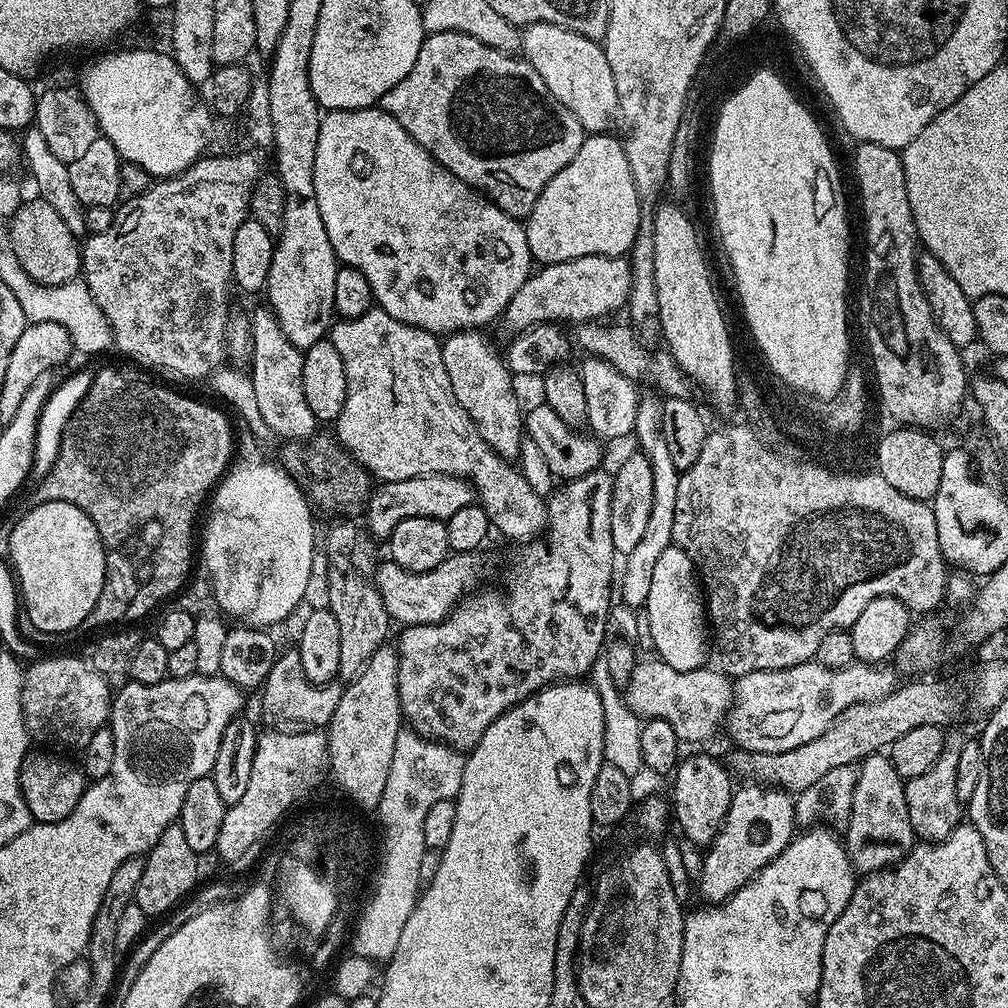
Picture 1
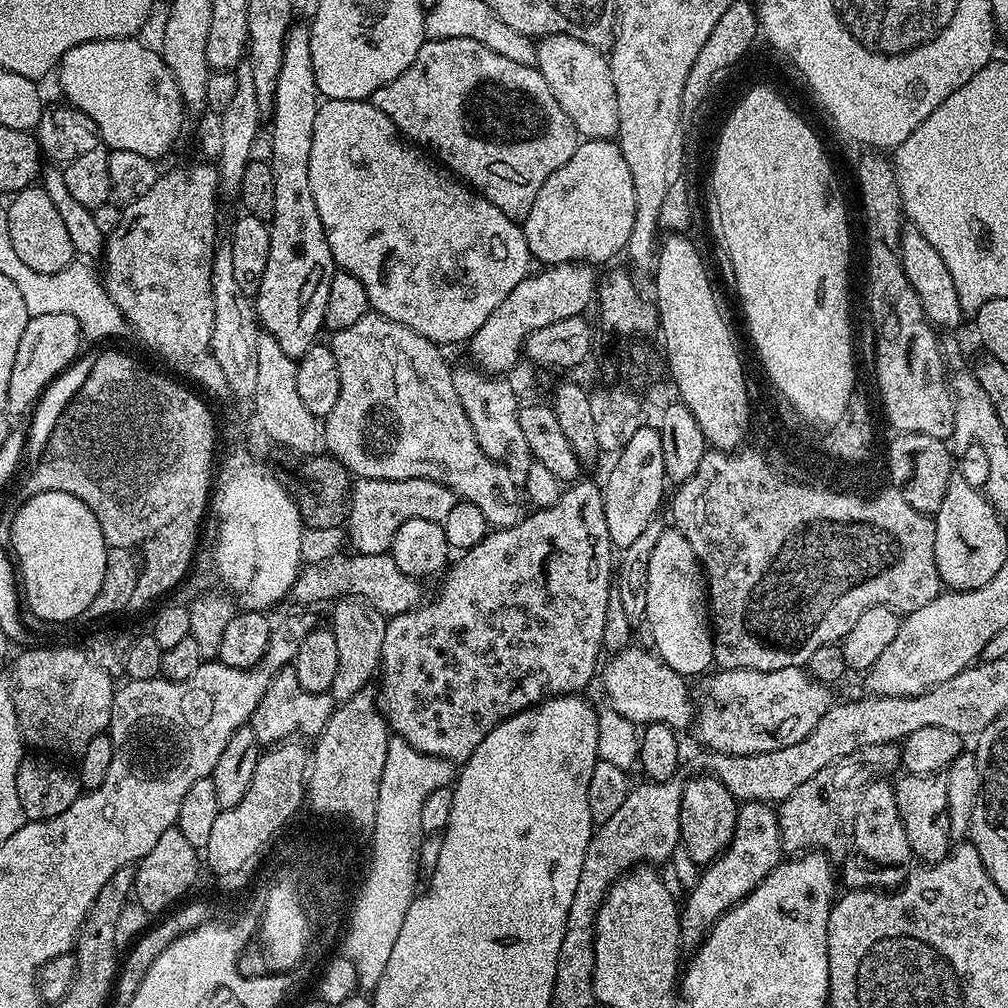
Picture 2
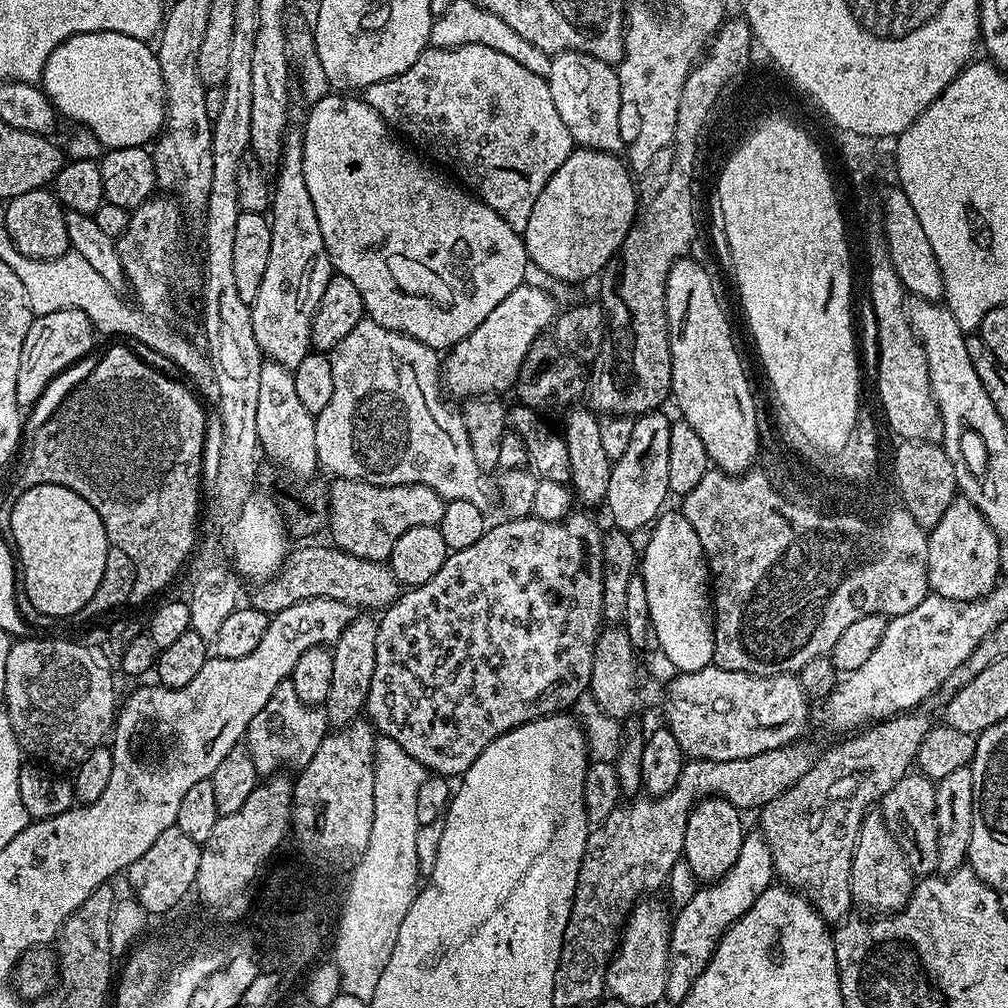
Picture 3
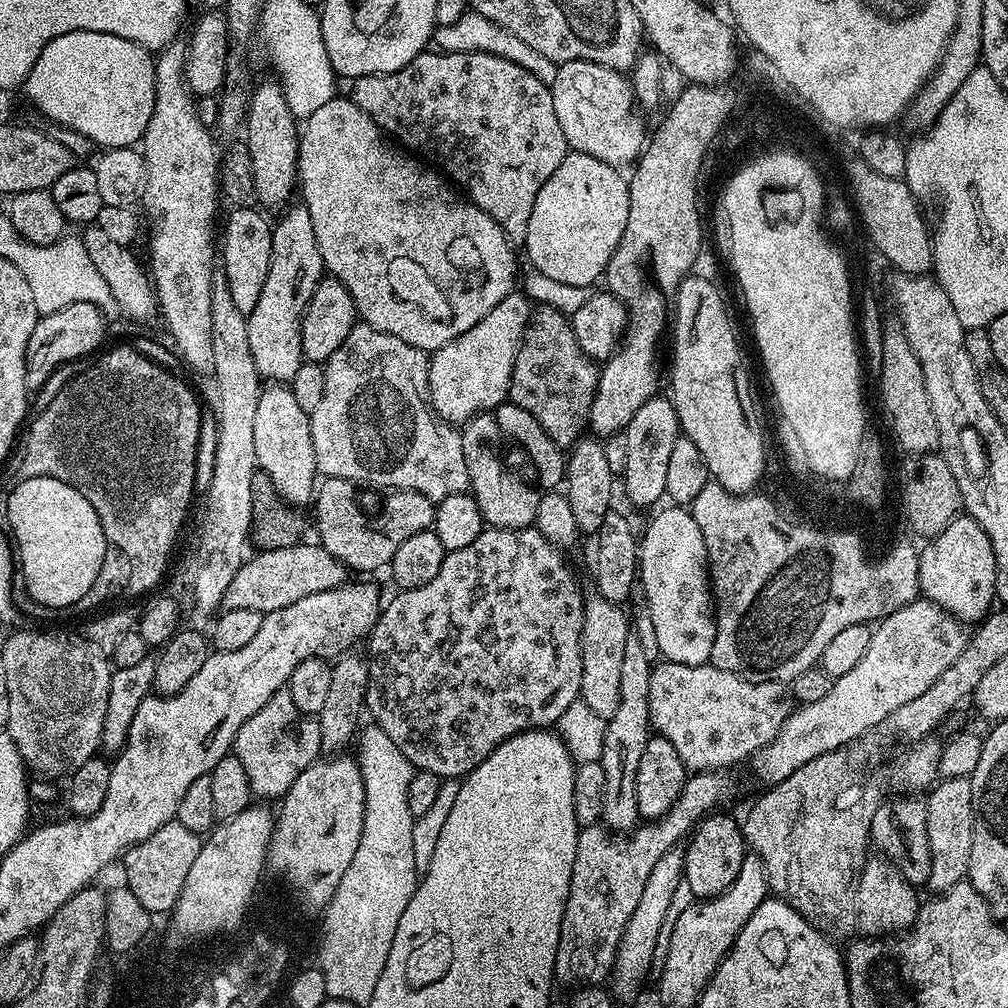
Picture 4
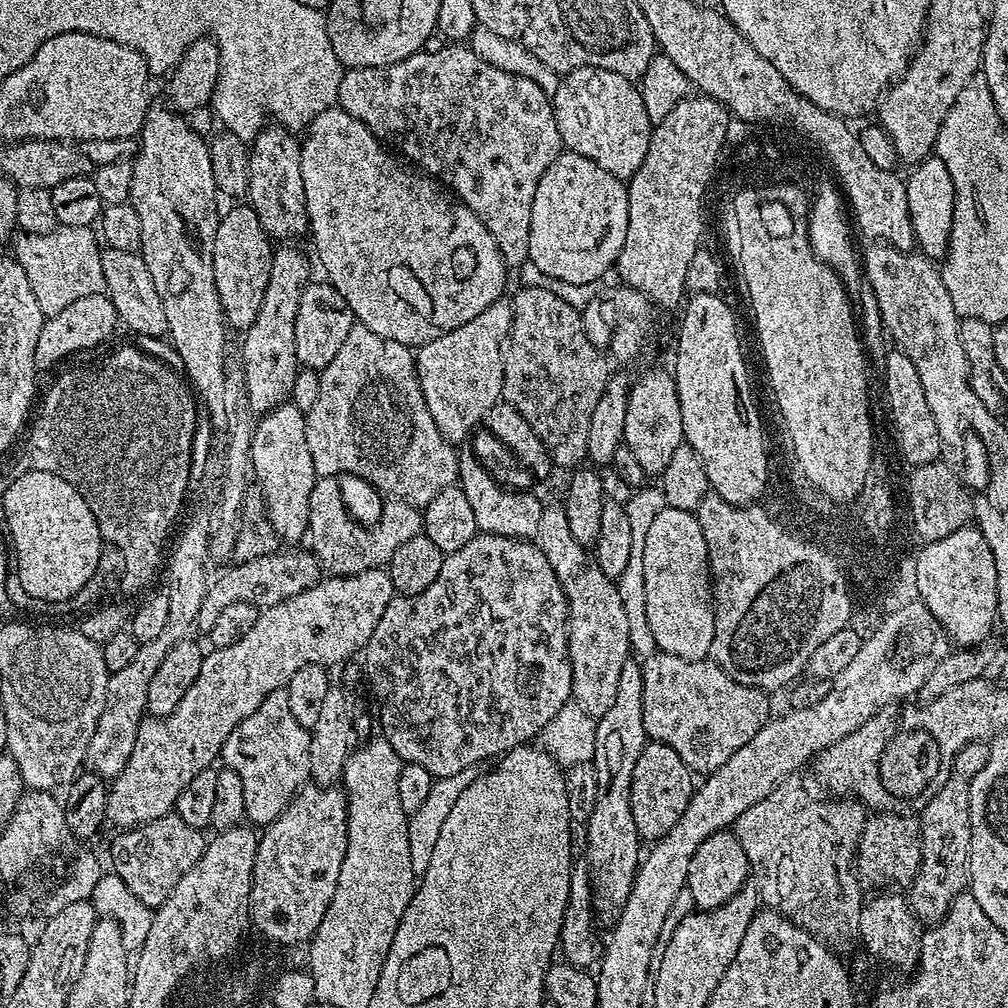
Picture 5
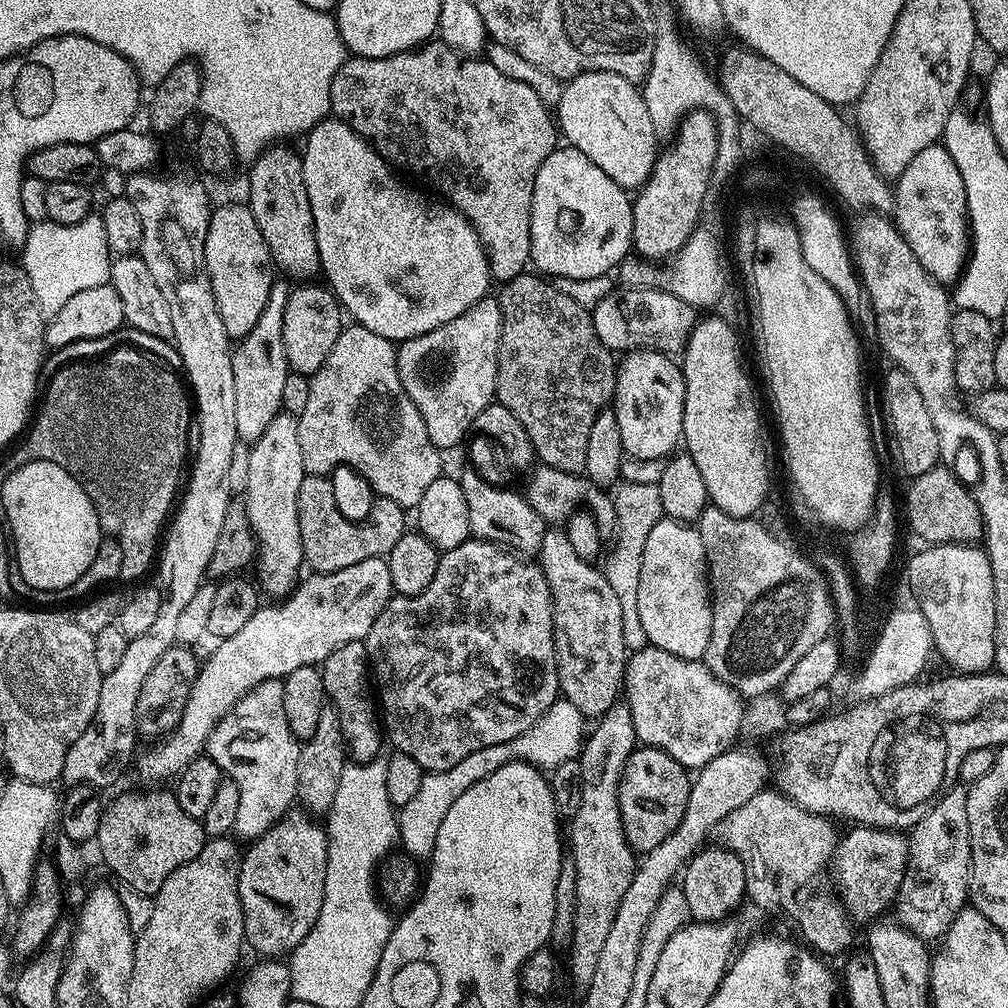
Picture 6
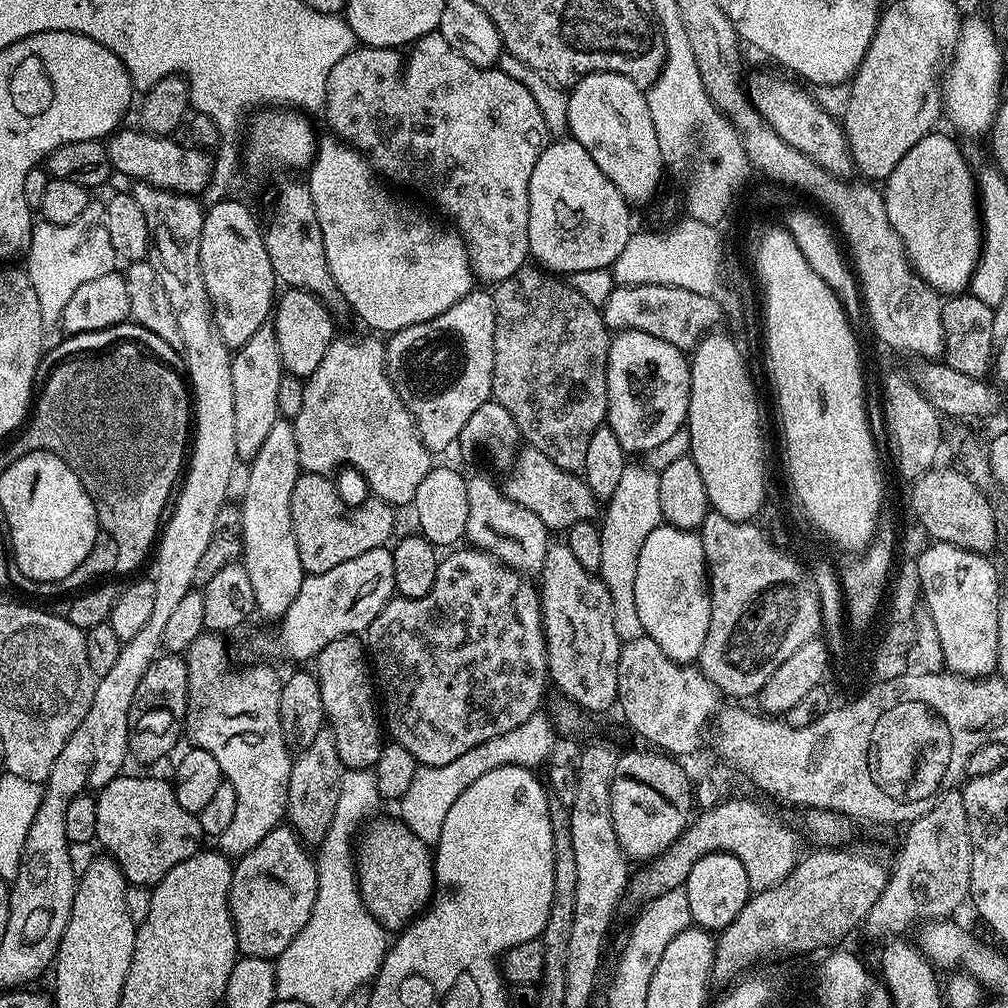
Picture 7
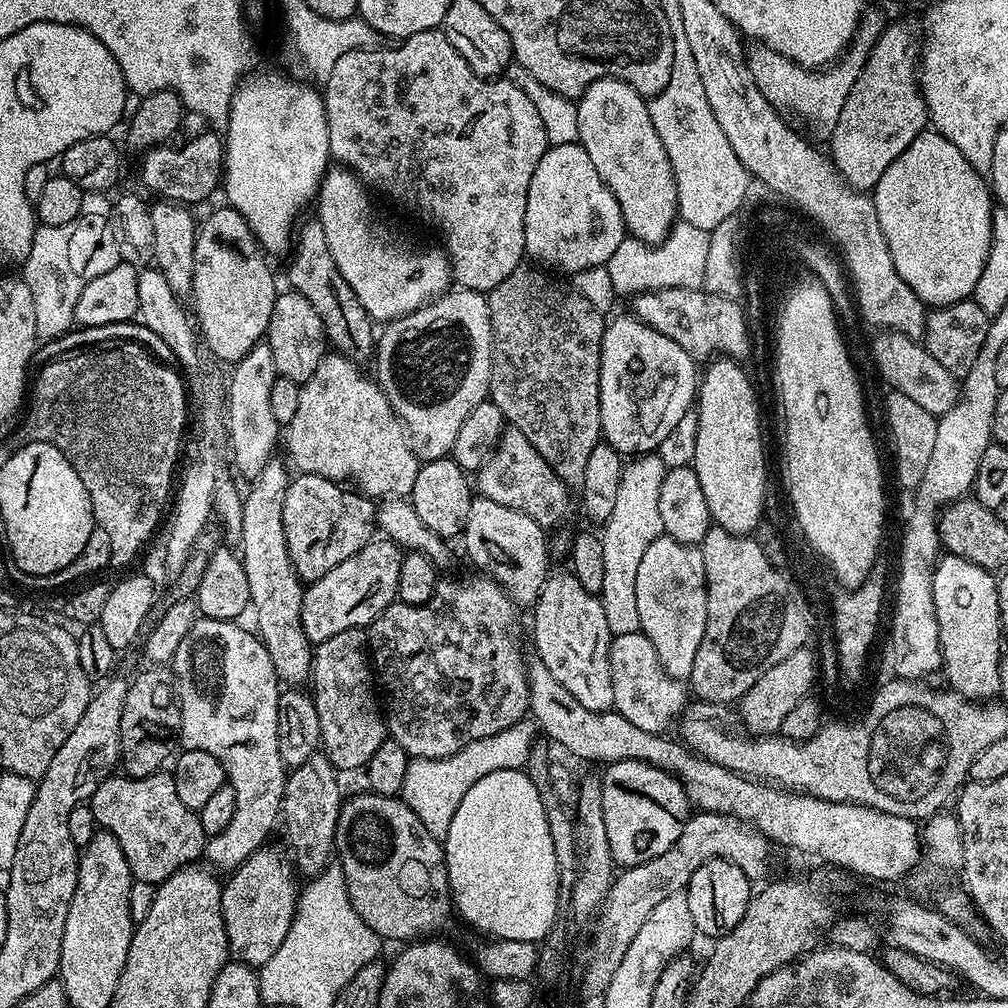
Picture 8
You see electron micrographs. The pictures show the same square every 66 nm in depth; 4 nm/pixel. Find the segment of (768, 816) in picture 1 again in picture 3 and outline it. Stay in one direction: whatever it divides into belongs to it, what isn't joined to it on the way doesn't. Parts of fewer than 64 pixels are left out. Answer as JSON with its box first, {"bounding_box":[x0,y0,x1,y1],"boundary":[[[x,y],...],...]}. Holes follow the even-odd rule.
{"bounding_box":[665,835,776,1002],"boundary":[[[745,835],[742,842],[742,850],[738,854],[738,859],[734,861],[734,866],[722,874],[722,878],[705,883],[697,887],[694,898],[686,902],[671,917],[670,931],[668,934],[668,977],[666,978],[665,997],[670,1001],[679,1002],[690,994],[690,986],[706,970],[710,958],[714,954],[716,944],[724,937],[726,930],[762,894],[767,888],[773,887],[776,867],[770,854],[770,846],[764,840],[763,835]]]}

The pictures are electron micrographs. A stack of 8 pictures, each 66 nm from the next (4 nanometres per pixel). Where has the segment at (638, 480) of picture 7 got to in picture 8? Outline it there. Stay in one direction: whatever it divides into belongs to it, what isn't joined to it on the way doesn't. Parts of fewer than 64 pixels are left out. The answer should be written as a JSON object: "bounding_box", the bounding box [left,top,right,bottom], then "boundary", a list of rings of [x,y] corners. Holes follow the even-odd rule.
{"bounding_box":[600,453,667,636],"boundary":[[[645,453],[625,463],[613,513],[605,521],[600,534],[605,555],[605,580],[602,581],[600,597],[606,624],[613,636],[640,631],[635,579],[638,578],[639,563],[647,547],[663,535],[658,497],[666,472],[667,468],[657,453]]]}

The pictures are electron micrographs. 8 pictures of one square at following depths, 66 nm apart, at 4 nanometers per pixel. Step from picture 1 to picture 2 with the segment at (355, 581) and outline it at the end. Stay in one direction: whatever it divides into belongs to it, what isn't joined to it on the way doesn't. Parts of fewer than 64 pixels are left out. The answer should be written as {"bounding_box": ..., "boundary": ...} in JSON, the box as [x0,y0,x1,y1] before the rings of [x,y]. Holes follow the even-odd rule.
{"bounding_box":[330,598,388,702],"boundary":[[[341,598],[331,608],[330,627],[338,642],[338,670],[334,674],[330,695],[333,701],[343,702],[369,687],[379,673],[382,638],[386,638],[388,620],[378,610],[374,610],[374,606],[359,598]]]}

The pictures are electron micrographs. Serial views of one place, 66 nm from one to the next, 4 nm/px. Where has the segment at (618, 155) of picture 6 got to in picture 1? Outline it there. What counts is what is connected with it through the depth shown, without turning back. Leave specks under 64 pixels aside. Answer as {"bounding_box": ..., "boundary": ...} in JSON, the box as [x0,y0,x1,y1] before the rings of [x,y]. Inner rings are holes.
{"bounding_box":[522,24,618,134],"boundary":[[[529,24],[522,32],[522,56],[534,70],[538,70],[538,78],[546,82],[546,90],[582,122],[585,133],[604,134],[618,116],[618,90],[614,90],[614,74],[610,74],[610,62],[606,62],[603,47],[597,41],[586,38],[577,32],[566,30],[553,24]]]}

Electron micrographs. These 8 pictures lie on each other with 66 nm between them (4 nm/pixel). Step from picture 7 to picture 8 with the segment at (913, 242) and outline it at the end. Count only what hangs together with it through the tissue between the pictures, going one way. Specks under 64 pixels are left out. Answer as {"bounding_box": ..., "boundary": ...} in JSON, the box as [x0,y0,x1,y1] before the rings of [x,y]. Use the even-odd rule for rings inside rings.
{"bounding_box":[871,130,994,306],"boundary":[[[935,130],[920,132],[918,138],[886,166],[886,174],[878,178],[871,198],[878,210],[878,226],[882,226],[890,258],[894,258],[894,270],[902,274],[902,282],[918,294],[925,306],[957,304],[975,293],[992,245],[994,197],[989,181],[970,166],[954,142]]]}

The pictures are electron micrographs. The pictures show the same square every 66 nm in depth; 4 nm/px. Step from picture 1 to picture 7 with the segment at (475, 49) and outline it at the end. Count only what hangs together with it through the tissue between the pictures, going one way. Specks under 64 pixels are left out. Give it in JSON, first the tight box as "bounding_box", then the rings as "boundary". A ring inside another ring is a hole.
{"bounding_box":[322,34,550,286],"boundary":[[[429,34],[423,36],[421,40],[407,45],[403,50],[398,48],[370,48],[367,46],[357,46],[330,70],[330,78],[326,86],[326,102],[322,109],[322,116],[328,119],[328,124],[337,137],[343,138],[353,148],[364,153],[368,157],[373,168],[379,170],[385,177],[389,176],[396,184],[409,184],[416,188],[421,184],[424,192],[430,199],[436,200],[436,204],[449,216],[447,219],[455,224],[464,243],[468,245],[468,250],[472,258],[472,267],[475,275],[480,276],[488,283],[488,286],[501,284],[510,274],[514,274],[519,268],[525,267],[529,263],[530,253],[528,250],[528,227],[530,226],[530,198],[528,197],[528,183],[530,174],[534,174],[534,166],[538,162],[540,155],[550,143],[550,133],[546,118],[542,118],[542,110],[538,110],[538,102],[534,102],[530,90],[522,86],[522,82],[514,82],[499,67],[479,68],[471,64],[458,50],[446,42],[439,34]]]}

